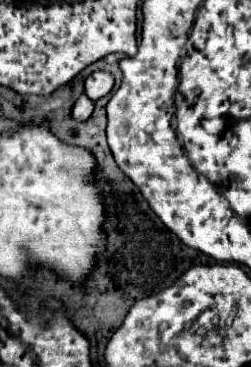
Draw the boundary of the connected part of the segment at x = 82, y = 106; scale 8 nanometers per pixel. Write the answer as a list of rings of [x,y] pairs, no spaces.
[[[82,93],[82,95],[78,97],[78,101],[74,103],[74,107],[72,107],[74,119],[76,119],[76,121],[86,121],[86,119],[90,119],[92,111],[94,111],[94,101],[92,101],[86,93]]]

